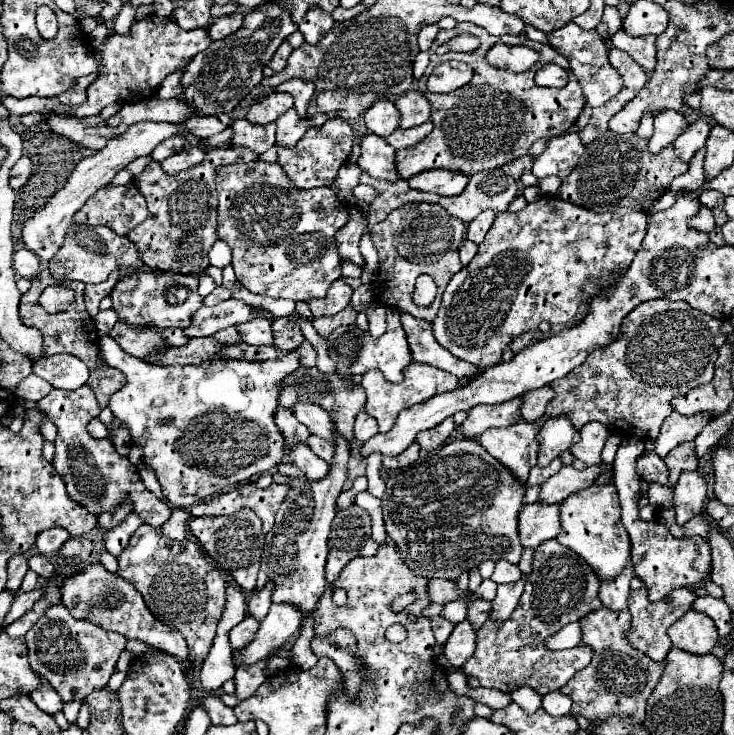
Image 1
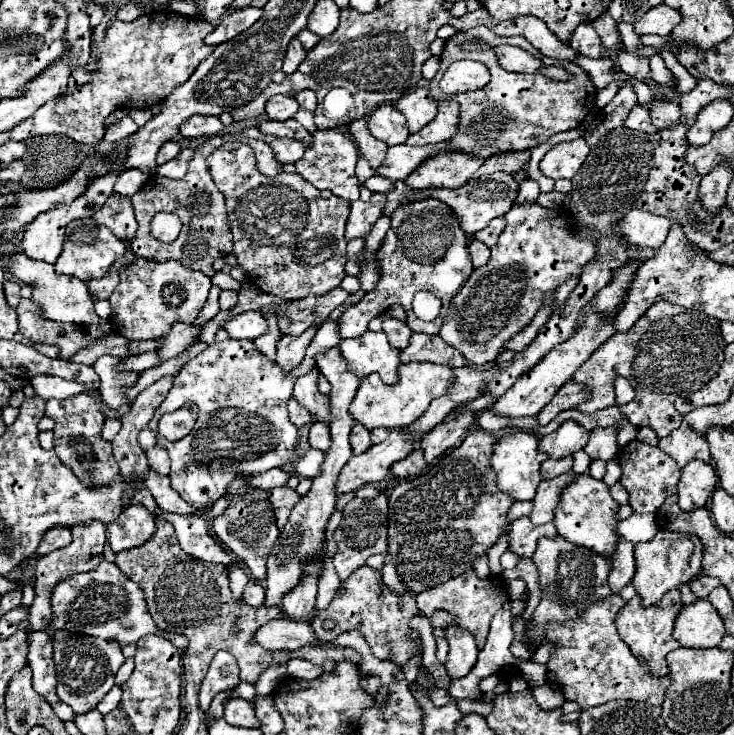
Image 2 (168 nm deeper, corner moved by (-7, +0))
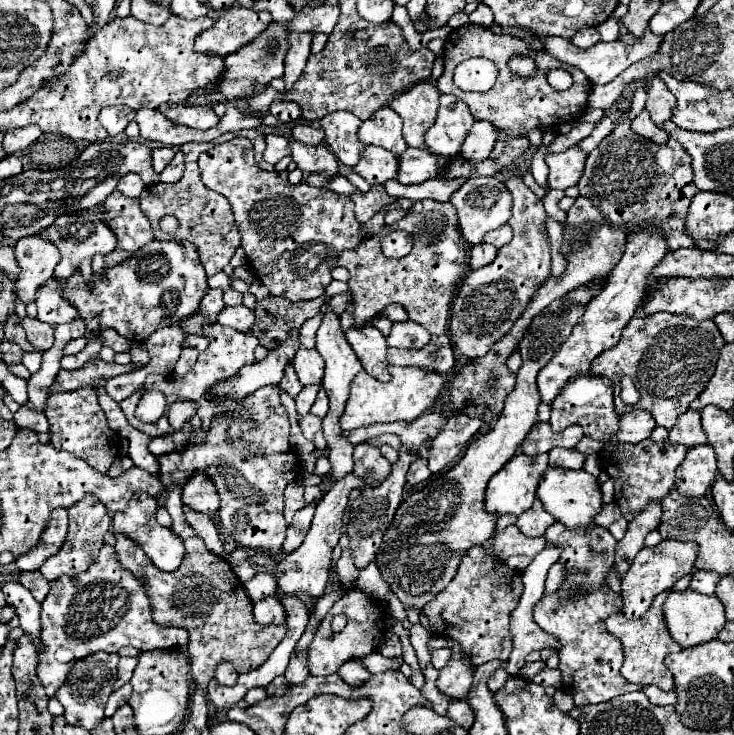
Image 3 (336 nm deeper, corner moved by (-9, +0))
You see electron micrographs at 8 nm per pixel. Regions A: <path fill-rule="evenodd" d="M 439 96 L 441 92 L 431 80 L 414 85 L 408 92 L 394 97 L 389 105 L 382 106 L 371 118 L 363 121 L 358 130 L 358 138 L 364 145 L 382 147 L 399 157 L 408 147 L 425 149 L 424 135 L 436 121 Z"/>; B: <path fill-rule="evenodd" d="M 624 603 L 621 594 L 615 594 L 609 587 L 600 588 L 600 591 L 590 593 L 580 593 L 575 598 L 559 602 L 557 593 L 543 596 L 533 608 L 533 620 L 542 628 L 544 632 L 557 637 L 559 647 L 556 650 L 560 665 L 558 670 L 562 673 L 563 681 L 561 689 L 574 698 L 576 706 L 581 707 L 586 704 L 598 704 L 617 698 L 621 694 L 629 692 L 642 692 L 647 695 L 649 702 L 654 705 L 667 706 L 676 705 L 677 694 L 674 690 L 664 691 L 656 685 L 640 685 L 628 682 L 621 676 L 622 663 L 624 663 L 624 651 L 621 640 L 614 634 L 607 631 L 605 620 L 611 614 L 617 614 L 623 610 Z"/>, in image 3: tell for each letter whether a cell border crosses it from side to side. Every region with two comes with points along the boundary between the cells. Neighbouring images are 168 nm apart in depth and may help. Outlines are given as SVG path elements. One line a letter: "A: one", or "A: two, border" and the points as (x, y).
A: two, border (388, 107), (391, 107), (401, 119), (402, 136), (409, 146)
B: one

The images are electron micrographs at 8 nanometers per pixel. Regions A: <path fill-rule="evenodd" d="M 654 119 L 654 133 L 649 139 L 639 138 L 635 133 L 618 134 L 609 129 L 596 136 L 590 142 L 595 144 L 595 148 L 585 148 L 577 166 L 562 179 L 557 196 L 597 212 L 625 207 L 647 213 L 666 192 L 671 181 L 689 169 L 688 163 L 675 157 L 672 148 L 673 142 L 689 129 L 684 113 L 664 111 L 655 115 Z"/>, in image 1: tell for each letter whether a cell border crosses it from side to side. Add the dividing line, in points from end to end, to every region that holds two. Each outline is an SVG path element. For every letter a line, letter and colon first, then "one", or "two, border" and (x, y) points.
A: two, border (648, 139), (645, 148), (651, 154), (658, 153), (664, 147), (671, 146)

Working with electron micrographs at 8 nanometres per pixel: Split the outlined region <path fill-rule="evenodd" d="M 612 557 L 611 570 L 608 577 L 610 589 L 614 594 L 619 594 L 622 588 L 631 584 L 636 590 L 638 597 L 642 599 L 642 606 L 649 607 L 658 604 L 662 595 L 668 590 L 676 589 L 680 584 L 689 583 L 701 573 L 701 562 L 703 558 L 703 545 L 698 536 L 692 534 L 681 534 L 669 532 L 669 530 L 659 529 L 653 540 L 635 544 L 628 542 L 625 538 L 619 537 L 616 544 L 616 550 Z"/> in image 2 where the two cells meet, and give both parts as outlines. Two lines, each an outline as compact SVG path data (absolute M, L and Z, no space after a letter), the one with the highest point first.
M660 528L653 540L635 544L634 557L636 568L631 583L642 599L642 606L649 607L658 604L668 590L691 582L701 573L703 545L696 535L674 533Z
M619 537L614 556L611 556L612 564L608 577L610 589L614 594L619 594L622 588L631 584L636 568L634 550L634 543Z

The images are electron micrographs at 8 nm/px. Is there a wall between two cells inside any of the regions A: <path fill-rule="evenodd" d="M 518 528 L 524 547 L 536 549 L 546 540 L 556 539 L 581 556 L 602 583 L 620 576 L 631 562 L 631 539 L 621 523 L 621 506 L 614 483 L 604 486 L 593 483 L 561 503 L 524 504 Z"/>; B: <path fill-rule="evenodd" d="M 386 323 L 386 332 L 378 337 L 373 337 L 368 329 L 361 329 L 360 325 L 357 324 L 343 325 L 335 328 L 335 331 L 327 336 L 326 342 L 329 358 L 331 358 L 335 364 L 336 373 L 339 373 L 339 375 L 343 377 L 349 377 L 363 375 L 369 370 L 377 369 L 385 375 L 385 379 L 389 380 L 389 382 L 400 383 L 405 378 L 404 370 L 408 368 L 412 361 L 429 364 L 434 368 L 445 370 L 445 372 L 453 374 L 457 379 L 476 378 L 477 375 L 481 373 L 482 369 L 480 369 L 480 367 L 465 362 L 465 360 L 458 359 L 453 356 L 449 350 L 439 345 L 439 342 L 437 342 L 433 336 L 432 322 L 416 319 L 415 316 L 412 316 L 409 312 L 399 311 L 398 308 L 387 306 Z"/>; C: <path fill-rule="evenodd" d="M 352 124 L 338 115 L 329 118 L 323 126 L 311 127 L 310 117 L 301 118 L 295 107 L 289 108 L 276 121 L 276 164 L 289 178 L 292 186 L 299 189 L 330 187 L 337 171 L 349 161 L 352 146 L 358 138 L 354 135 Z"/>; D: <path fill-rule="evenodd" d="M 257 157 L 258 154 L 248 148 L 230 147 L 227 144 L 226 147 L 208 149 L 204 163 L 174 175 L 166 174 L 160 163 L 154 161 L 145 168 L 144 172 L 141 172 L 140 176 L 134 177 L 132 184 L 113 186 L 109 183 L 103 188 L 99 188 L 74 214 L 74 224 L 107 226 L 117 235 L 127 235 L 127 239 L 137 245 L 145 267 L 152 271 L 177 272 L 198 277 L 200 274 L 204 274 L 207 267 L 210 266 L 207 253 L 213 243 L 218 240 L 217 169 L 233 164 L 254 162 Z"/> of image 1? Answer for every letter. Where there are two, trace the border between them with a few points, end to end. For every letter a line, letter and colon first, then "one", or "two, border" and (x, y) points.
A: two, border (560, 503), (560, 529), (556, 538)
B: two, border (400, 311), (399, 321), (406, 336), (413, 360)
C: two, border (310, 126), (293, 145), (276, 145)
D: two, border (134, 183), (144, 198), (147, 214), (142, 222), (125, 234)

